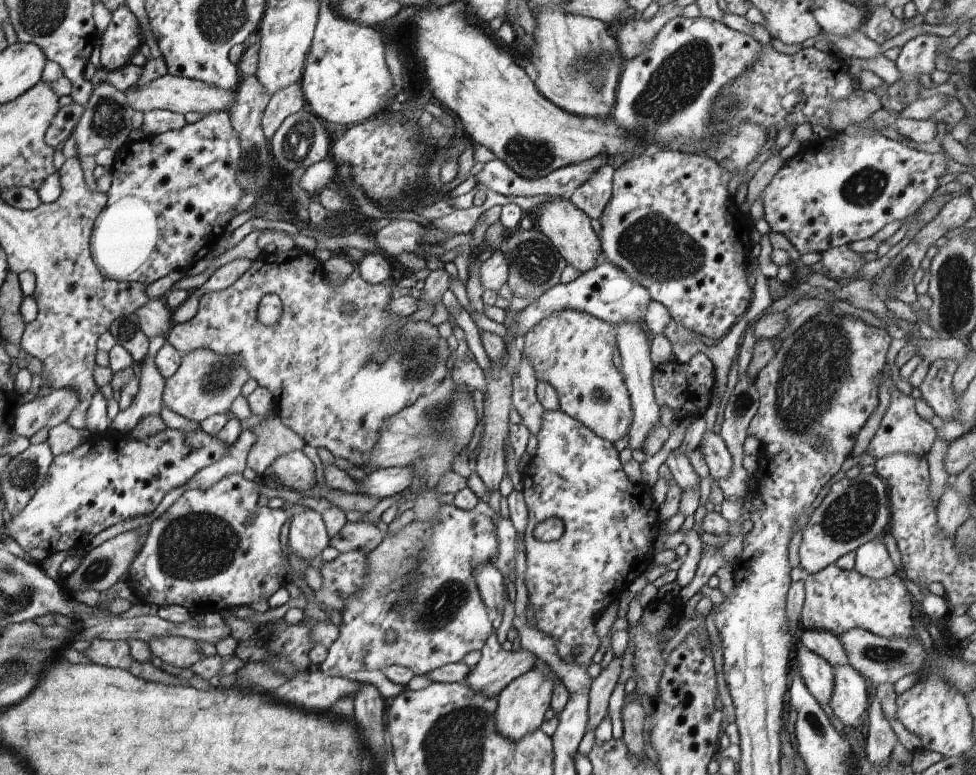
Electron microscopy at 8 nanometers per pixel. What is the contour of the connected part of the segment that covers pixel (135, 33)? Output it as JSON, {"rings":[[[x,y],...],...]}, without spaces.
{"rings":[[[130,4],[118,7],[112,15],[110,24],[103,32],[100,48],[100,64],[108,71],[134,64],[134,56],[142,52],[146,36],[142,34],[142,20]]]}

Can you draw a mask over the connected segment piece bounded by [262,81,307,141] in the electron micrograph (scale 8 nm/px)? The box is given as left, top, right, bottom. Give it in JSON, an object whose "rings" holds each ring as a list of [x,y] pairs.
{"rings":[[[299,81],[272,93],[262,117],[263,131],[268,141],[271,140],[288,115],[297,113],[304,108],[307,108],[307,105]]]}

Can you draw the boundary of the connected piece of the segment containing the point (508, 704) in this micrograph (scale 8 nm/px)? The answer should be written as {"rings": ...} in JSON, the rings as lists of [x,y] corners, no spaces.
{"rings":[[[547,665],[542,670],[531,669],[529,672],[512,680],[497,698],[497,708],[494,712],[494,728],[502,738],[508,738],[512,742],[522,740],[526,734],[541,728],[545,721],[545,714],[551,708],[551,697],[554,691],[554,684],[559,677]]]}

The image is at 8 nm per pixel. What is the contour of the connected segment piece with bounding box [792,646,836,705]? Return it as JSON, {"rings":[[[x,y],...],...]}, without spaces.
{"rings":[[[798,646],[792,667],[802,674],[806,688],[820,705],[830,702],[836,676],[834,676],[834,668],[824,658],[820,658],[806,646]]]}

